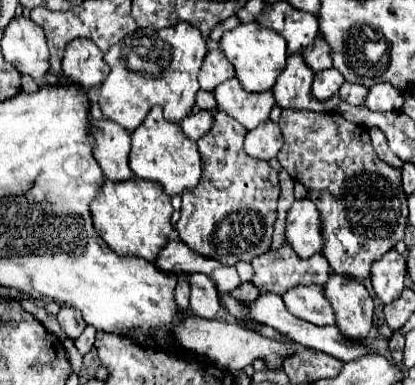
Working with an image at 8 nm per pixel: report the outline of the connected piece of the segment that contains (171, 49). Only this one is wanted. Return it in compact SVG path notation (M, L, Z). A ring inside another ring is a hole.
M178 22L176 26L162 30L144 28L132 32L130 36L114 44L114 48L110 48L104 56L110 66L110 74L102 82L102 92L98 100L104 116L132 132L142 124L150 108L160 104L168 122L180 122L192 112L196 104L196 92L200 90L198 70L206 52L208 44L200 36L198 28L186 22ZM130 64L136 64L136 68L132 70Z

